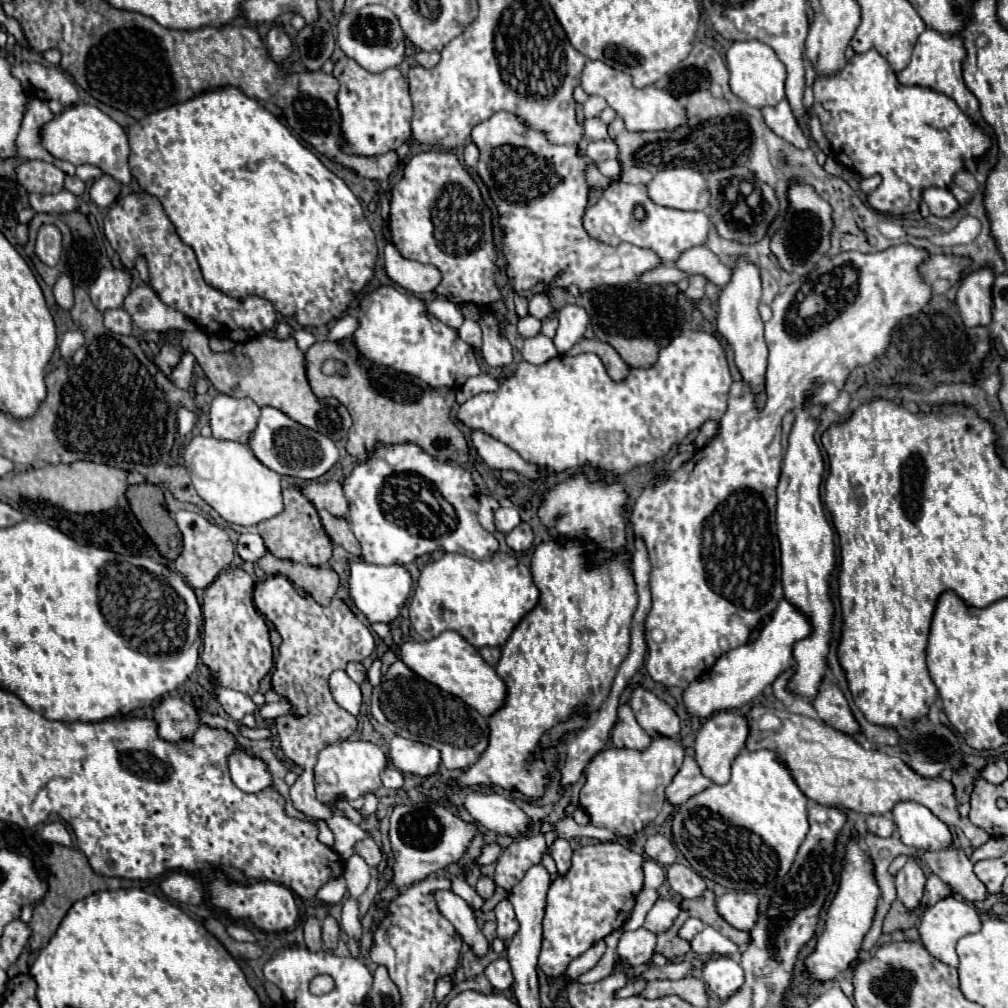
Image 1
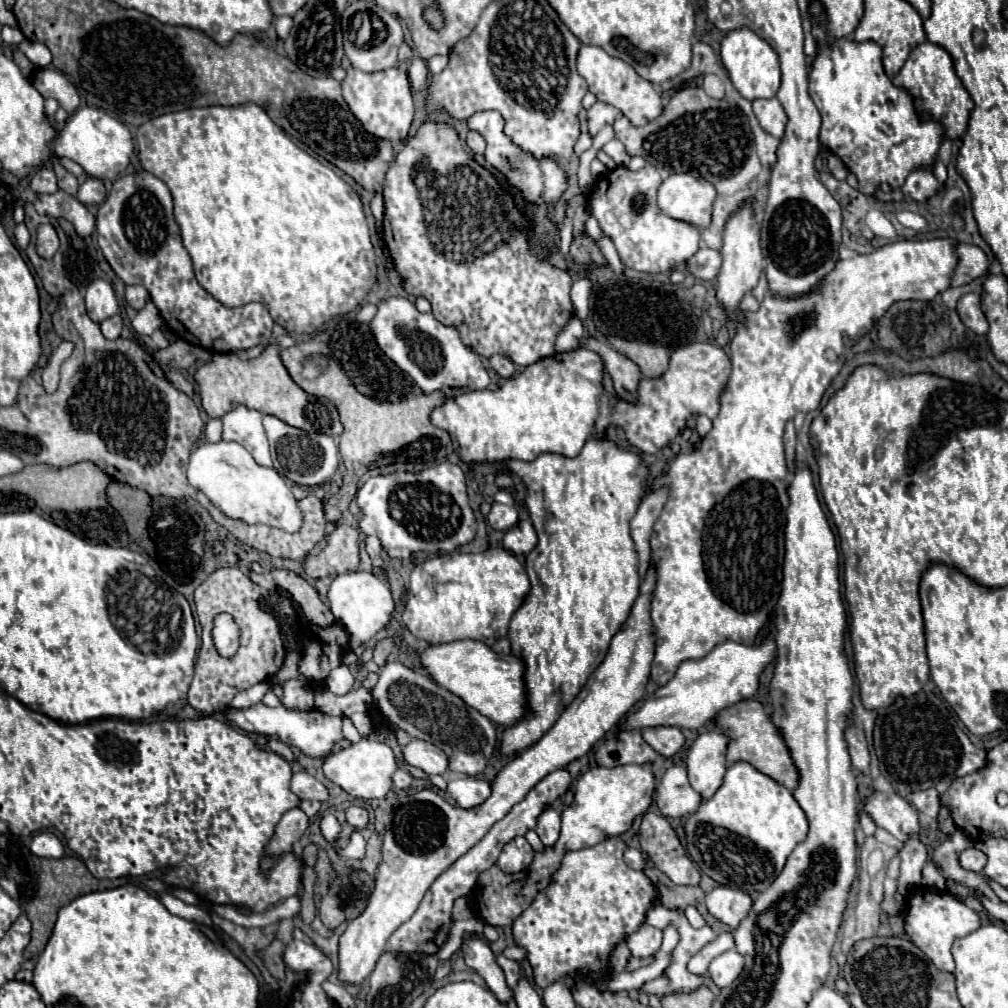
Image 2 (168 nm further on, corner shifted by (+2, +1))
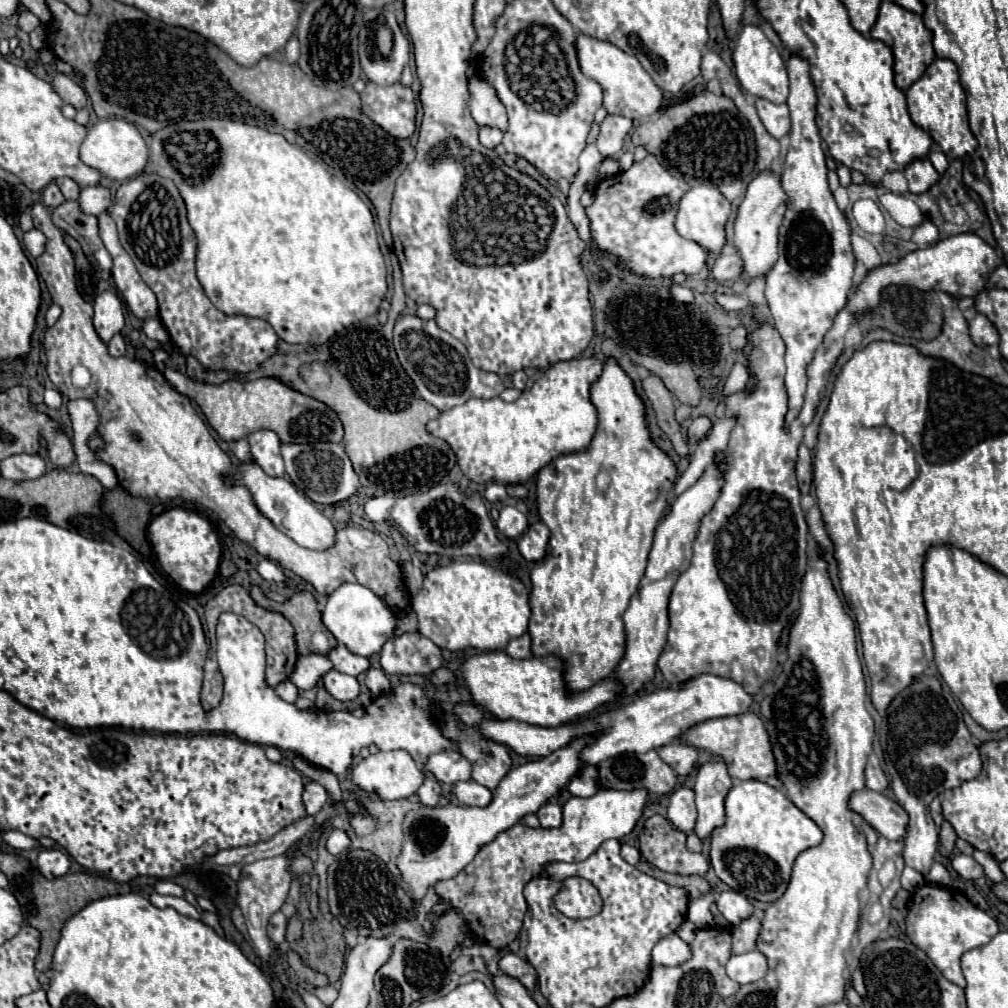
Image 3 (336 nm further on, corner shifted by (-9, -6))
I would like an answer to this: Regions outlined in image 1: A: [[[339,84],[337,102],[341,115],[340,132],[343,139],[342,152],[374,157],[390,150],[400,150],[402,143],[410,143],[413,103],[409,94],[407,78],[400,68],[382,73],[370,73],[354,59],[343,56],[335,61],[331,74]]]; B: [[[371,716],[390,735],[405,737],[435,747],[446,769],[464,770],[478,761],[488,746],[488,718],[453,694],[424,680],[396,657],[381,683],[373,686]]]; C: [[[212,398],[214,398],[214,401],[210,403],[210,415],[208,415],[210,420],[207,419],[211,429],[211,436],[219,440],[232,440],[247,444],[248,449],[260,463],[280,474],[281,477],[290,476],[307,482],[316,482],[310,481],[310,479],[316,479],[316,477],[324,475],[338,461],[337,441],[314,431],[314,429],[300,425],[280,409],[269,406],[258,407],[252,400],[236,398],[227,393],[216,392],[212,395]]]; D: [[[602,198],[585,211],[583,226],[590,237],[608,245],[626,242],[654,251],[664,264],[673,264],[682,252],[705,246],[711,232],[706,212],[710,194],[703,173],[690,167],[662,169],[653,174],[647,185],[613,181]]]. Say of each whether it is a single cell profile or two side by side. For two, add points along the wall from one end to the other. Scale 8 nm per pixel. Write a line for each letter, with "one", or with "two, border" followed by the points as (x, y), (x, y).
A: one
B: one
C: two, border (261, 407), (256, 424), (246, 441), (247, 443)
D: two, border (647, 185), (647, 194), (657, 204), (684, 210), (705, 211)

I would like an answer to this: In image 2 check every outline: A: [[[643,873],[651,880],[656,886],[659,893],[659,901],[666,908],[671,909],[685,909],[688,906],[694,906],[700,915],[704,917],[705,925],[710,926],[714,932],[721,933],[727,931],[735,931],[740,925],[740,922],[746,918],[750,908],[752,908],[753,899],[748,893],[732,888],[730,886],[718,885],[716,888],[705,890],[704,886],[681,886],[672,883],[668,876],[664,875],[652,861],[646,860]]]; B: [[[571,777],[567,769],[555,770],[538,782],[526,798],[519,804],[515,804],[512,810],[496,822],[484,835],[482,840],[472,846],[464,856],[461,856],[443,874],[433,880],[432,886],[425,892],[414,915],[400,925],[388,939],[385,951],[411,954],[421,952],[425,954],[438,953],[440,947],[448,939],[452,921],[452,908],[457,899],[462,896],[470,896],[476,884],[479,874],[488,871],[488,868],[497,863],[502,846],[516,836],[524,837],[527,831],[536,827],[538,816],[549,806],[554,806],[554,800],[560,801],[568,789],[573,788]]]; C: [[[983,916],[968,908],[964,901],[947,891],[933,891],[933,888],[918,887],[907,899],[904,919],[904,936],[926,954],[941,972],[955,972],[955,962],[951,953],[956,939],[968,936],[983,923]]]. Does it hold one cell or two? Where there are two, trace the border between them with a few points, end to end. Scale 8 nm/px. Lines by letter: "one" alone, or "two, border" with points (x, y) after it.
A: two, border (706, 890), (704, 893), (706, 908), (731, 930)
B: one
C: one

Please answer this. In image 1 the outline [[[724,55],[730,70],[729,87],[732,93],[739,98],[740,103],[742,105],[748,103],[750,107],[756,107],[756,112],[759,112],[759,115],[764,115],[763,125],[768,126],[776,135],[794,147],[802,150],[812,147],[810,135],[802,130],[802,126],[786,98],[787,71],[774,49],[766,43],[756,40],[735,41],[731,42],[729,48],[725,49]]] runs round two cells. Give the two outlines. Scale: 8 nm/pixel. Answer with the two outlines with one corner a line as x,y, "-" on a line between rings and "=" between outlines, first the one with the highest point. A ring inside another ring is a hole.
756,40
735,41
725,49
724,55
730,70
730,90
739,98
742,105
748,103
750,107
756,107
756,112
759,112
763,107
778,105
786,98
787,71
772,47
=
787,98
780,101
778,105
763,107
759,111
759,115
764,115
763,125
768,126
776,135
794,147
802,150
812,147
810,135
802,130
802,126
798,122
798,118
795,117

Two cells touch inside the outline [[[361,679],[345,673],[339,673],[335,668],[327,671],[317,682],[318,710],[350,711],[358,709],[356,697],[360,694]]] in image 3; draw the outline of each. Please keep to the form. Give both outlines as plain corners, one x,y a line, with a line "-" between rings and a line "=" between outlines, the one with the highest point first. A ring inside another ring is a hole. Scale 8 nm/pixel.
335,668
327,671
323,675
322,681
325,684
325,689
339,701
354,701
360,694
361,679
345,673
339,673
=
322,679
317,682
317,695
315,701
317,701
318,710
322,711
350,711
358,709
360,705
357,704
357,700
343,702
335,699
327,689

